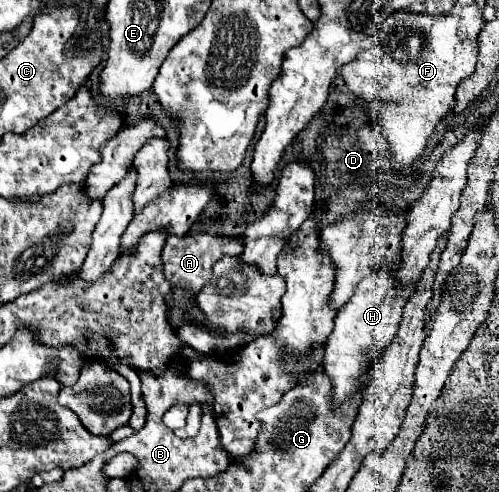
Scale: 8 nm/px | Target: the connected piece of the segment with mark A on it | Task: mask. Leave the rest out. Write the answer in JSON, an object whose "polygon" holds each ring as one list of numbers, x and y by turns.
{"polygon":[[189,232,181,238,169,238,165,242,165,248,163,248,163,254,161,254,161,260,165,264,165,276,169,278,171,282,171,290,175,294,175,298,179,300,179,306,175,310,169,312,169,322,179,328,181,324,185,324,183,316,187,312,187,306,185,306,185,290,193,290,195,294,209,282,211,278,211,268,217,260,221,260,221,256,235,256,235,254,241,254,241,242,233,236,221,236,221,234,211,234,211,232]]}

